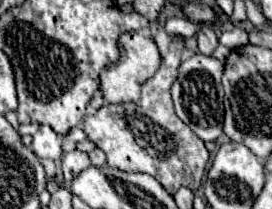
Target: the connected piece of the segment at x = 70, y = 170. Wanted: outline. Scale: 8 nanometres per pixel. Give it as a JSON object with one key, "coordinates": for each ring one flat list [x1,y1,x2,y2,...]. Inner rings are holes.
{"coordinates":[[72,150,62,156,62,170,66,180,72,180,76,174,80,174,80,170,86,170,88,166,90,166,90,158,86,152]]}

